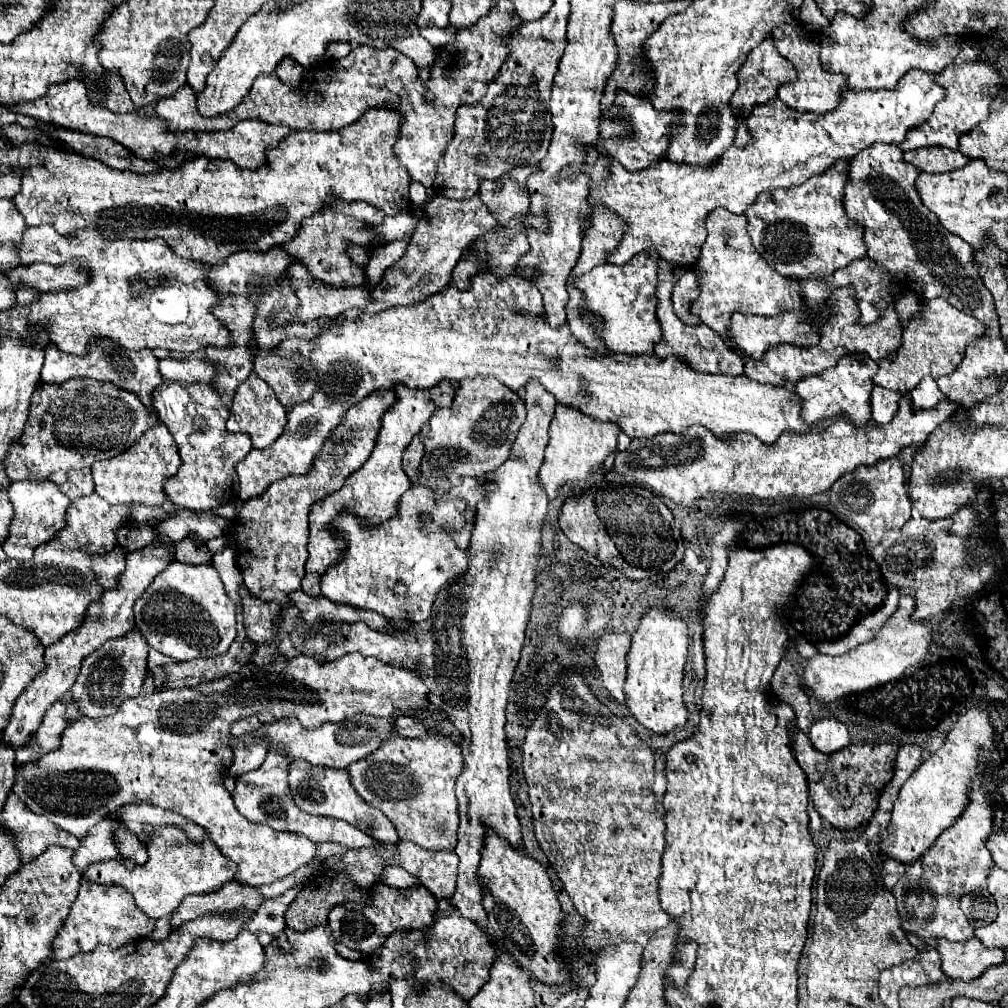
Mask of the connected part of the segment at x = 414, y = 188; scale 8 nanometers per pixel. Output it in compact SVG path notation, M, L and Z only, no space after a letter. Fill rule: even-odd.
M411 181L411 201L415 205L423 205L423 201L427 201L427 189L417 181Z

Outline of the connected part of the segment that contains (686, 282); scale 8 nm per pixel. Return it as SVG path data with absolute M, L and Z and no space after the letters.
M687 271L673 287L673 309L675 309L675 315L687 325L699 325L701 323L699 317L689 313L689 305L691 305L693 297L697 297L697 295L699 295L699 285L697 285L695 273Z

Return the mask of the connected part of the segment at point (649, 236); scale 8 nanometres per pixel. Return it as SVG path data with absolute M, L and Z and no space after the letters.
M909 71L891 91L845 91L839 107L825 115L793 111L779 103L779 99L761 103L745 119L753 143L747 147L727 147L711 167L663 159L649 169L631 173L619 161L607 163L599 159L593 167L567 167L567 171L589 173L591 205L603 203L627 223L623 241L611 253L609 263L623 265L637 253L657 251L661 259L689 267L705 243L705 217L709 211L725 207L731 213L745 213L763 191L799 185L829 169L837 159L857 155L873 143L901 143L907 129L923 125L929 119L943 95L945 91L935 83L933 73Z

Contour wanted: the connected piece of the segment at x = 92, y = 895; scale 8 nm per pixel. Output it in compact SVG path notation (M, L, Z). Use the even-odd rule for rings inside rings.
M81 879L77 899L71 905L67 919L59 927L57 937L53 939L51 959L67 959L83 951L93 951L97 943L123 947L133 943L139 937L149 937L153 929L155 929L155 919L147 919L147 915L143 915L143 911L135 907L135 899L131 899L131 893L127 893L123 887L117 887L117 885L105 887L105 885L97 885L97 883L89 883L87 879Z

